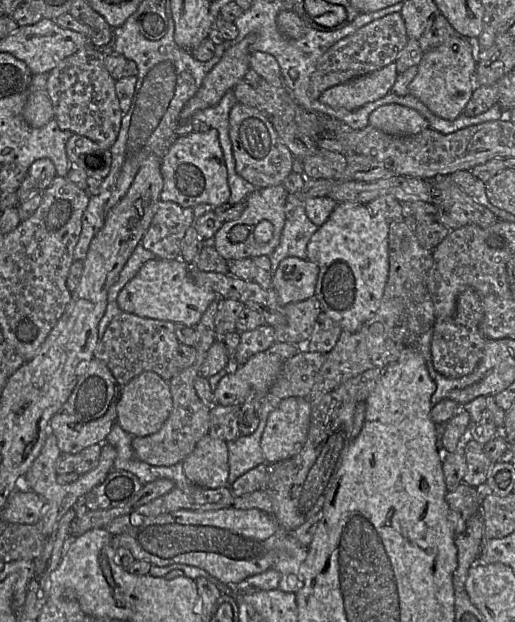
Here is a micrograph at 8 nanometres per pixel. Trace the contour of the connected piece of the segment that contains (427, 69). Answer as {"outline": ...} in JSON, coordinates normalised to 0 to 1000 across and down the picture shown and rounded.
{"outline":[[[893,56],[821,85],[812,117],[794,135],[794,151],[816,161],[841,183],[882,193],[895,185],[924,140],[926,72]]]}

